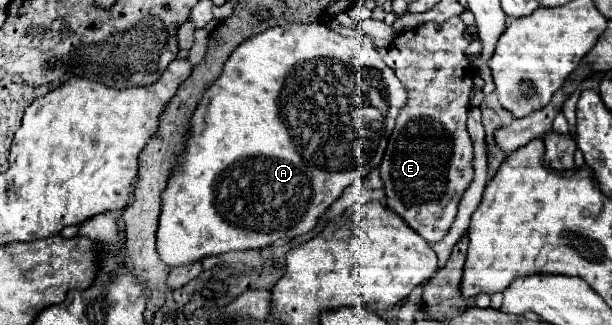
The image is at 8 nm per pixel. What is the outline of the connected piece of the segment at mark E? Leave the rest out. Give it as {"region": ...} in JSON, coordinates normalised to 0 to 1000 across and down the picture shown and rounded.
{"region":[[[734,55],[721,74],[694,68],[652,105],[626,178],[665,277],[665,314],[649,357],[623,498],[632,634],[701,751],[717,745],[734,714],[750,615],[773,554],[773,443],[763,406],[773,209],[760,172],[766,129],[757,92],[753,55]]]}

